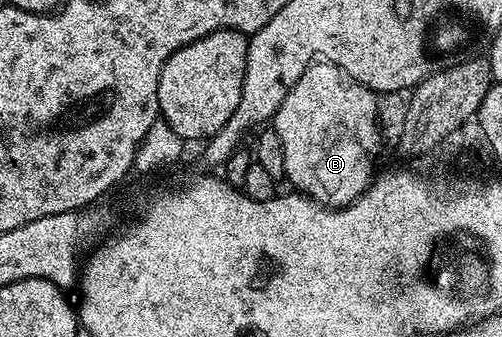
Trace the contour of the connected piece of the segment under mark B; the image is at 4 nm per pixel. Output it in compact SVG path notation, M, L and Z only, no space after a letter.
M314 62L310 64L309 69L303 74L303 78L299 78L299 82L295 82L295 86L287 94L287 98L283 98L283 106L279 106L277 115L271 121L272 131L277 132L283 142L285 175L288 183L293 183L292 187L300 192L302 196L309 196L312 200L317 200L324 204L326 208L341 208L345 204L351 204L354 200L358 200L374 179L373 163L376 162L377 155L380 154L381 150L383 151L381 130L378 127L377 103L378 97L371 89L366 84L360 84L354 76L349 76L345 73L338 64L328 62Z

